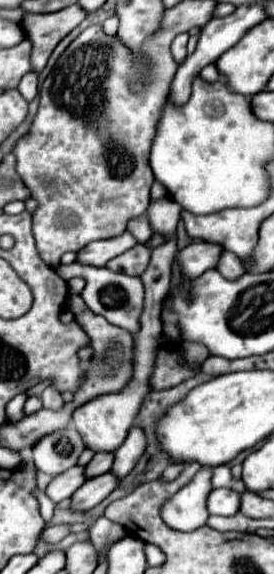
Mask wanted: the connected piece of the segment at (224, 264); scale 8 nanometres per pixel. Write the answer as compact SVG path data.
M222 251L220 253L220 259L218 259L218 265L216 265L216 271L220 275L224 275L226 279L236 279L238 275L244 275L244 267L242 267L242 261L230 253L230 251Z

